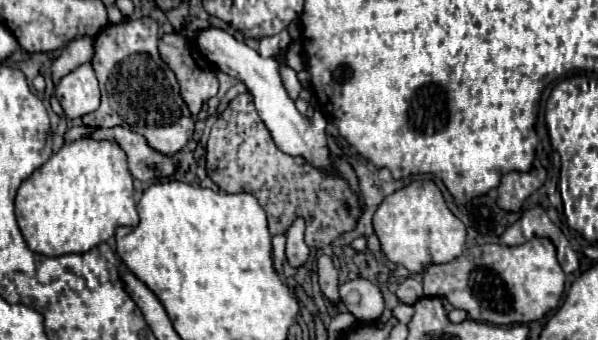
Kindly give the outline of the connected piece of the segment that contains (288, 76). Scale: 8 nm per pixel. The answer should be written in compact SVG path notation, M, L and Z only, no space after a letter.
M282 62L282 66L280 68L280 76L282 78L282 82L284 88L288 90L288 94L290 94L290 98L292 100L296 100L298 98L298 94L300 94L300 82L298 82L297 72L294 72L290 66L286 66L284 62Z

